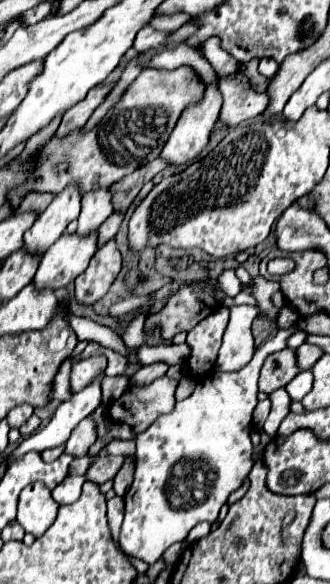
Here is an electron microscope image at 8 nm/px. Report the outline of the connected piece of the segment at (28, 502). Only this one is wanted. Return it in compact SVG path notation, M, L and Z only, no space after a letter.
M32 483L20 493L18 523L26 533L40 537L54 523L58 507L60 505L52 499L50 489L44 487L44 483Z

